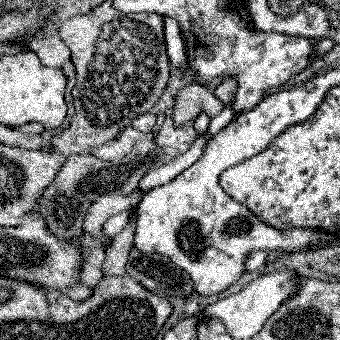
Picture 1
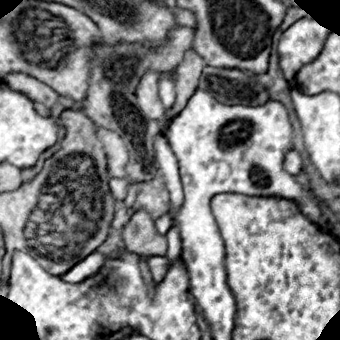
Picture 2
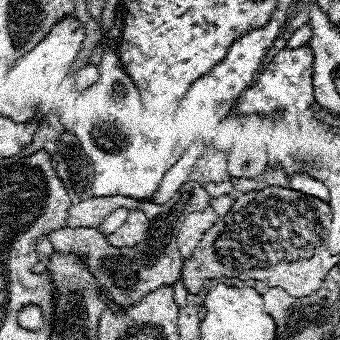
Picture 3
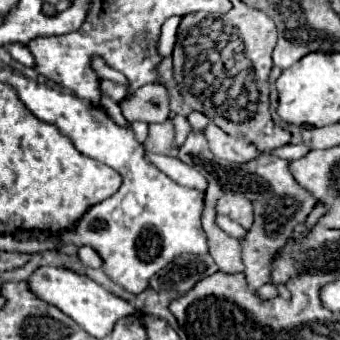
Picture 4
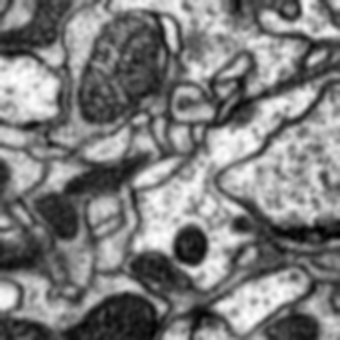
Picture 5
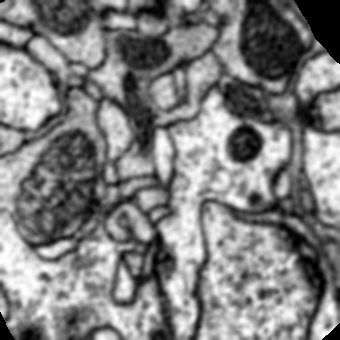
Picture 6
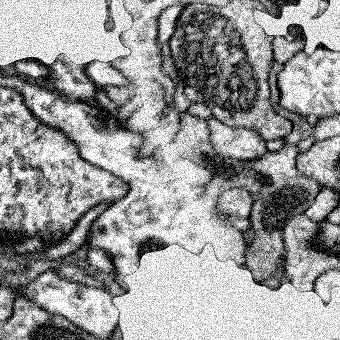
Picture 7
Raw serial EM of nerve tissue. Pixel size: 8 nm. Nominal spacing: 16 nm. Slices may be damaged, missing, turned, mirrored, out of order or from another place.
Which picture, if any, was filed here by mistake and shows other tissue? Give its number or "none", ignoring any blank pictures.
none

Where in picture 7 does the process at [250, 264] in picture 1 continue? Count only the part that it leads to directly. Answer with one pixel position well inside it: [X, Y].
[98, 259]

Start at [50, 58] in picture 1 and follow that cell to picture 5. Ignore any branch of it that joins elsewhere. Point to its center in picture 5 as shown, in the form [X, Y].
[33, 23]

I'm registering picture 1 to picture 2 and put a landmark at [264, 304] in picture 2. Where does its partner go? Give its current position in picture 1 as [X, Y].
[329, 136]

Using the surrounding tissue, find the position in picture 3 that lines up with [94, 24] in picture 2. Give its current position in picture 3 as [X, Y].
[102, 317]

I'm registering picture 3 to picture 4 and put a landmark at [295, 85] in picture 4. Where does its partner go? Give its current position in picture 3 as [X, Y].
[244, 307]

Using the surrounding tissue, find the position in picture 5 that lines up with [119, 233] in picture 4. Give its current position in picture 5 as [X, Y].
[220, 233]

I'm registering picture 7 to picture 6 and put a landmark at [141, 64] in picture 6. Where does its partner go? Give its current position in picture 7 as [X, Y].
[271, 199]

